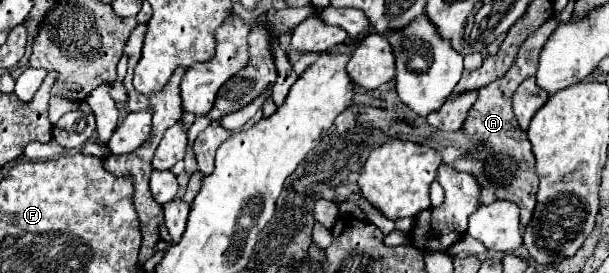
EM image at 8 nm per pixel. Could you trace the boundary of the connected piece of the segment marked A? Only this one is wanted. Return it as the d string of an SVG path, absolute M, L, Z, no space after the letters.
M552 16L544 22L538 30L534 30L520 46L518 56L512 68L496 82L480 88L476 104L470 108L466 124L462 126L466 136L472 140L480 140L480 152L472 156L464 156L456 160L452 166L460 172L472 172L482 184L482 204L490 204L494 200L510 200L520 208L520 224L526 228L532 222L532 214L536 208L536 192L538 192L538 178L536 178L536 160L532 152L532 144L528 140L526 130L520 130L516 124L516 116L512 112L512 94L520 86L520 82L528 76L534 76L538 70L538 52L544 46L548 34L558 26L558 18Z

